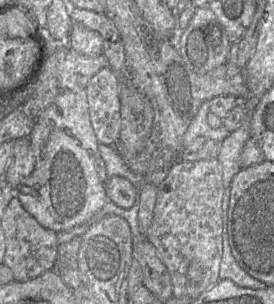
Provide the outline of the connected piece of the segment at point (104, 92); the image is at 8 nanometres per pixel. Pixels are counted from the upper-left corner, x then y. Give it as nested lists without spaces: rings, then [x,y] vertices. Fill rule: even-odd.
[[[107,65],[85,87],[91,124],[99,143],[115,146],[121,127],[118,77]]]

